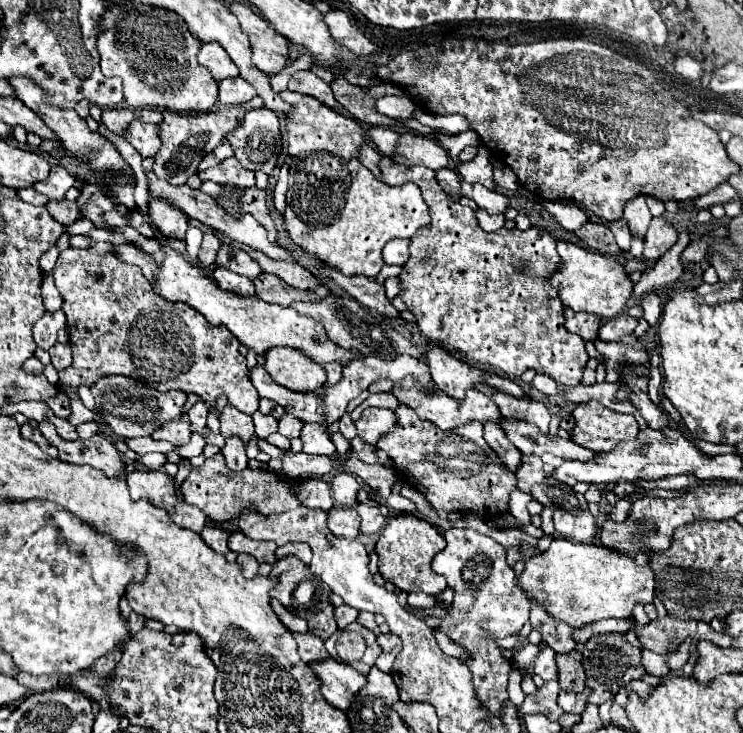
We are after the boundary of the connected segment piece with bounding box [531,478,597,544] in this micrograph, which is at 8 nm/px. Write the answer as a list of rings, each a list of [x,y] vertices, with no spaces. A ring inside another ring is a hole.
[[[545,478],[541,486],[533,486],[531,496],[539,504],[553,510],[557,532],[583,544],[593,542],[597,524],[587,510],[587,500],[583,498],[583,494],[577,494],[571,486],[565,486],[555,478]]]

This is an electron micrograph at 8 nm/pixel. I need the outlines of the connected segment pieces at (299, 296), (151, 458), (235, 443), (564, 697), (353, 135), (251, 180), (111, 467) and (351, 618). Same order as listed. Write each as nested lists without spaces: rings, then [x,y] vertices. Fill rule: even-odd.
[[[265,272],[257,280],[253,280],[253,286],[257,290],[257,298],[269,304],[281,304],[281,306],[291,306],[293,302],[299,302],[299,300],[319,302],[331,294],[325,284],[319,284],[315,290],[301,290],[281,282],[281,278],[277,278],[275,274],[265,274]]]
[[[145,454],[141,460],[139,460],[139,464],[141,466],[145,466],[145,468],[149,468],[149,470],[153,470],[153,468],[163,468],[163,464],[167,462],[167,456],[165,454]],[[145,460],[145,464],[141,464]]]
[[[231,436],[227,440],[227,444],[223,446],[223,456],[225,456],[225,464],[231,472],[243,472],[247,468],[247,454],[245,454],[245,446],[237,436]]]
[[[561,690],[557,704],[563,708],[563,712],[571,712],[571,714],[581,716],[585,710],[585,704],[587,704],[587,694],[585,692],[577,694],[577,692],[563,692]]]
[[[285,90],[281,92],[281,98],[293,106],[287,118],[287,154],[289,156],[299,156],[301,152],[313,152],[313,150],[325,150],[331,154],[337,154],[341,158],[357,158],[359,148],[365,142],[365,130],[357,120],[353,120],[347,114],[337,114],[329,108],[325,108],[319,100]]]
[[[227,158],[221,164],[207,168],[205,172],[199,172],[201,180],[211,180],[217,184],[235,184],[241,188],[251,188],[255,186],[255,176],[251,170],[243,168],[237,158]]]
[[[39,422],[41,434],[59,450],[59,458],[71,464],[89,464],[103,474],[109,474],[109,478],[117,478],[117,474],[125,474],[125,462],[119,454],[119,450],[105,440],[103,436],[95,434],[89,440],[75,440],[65,442],[57,436],[57,430],[51,422]]]
[[[341,604],[341,606],[335,608],[335,620],[337,626],[339,626],[339,630],[343,630],[347,624],[351,624],[351,622],[355,622],[355,618],[357,618],[357,610],[355,608],[351,608],[351,606],[347,606],[347,604]]]

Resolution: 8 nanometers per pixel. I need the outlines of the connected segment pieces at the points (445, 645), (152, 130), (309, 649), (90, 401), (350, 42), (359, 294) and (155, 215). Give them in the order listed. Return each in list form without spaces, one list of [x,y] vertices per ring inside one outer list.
[[[435,630],[435,640],[437,640],[439,648],[443,650],[443,654],[449,654],[449,656],[455,656],[455,658],[461,658],[461,660],[469,660],[469,654],[465,654],[465,650],[461,650],[461,646],[457,646],[445,634],[441,634],[441,632]]]
[[[129,122],[129,128],[125,132],[125,140],[143,156],[155,156],[161,148],[161,140],[157,136],[157,124],[145,124],[145,122]]]
[[[307,632],[307,634],[301,634],[297,638],[297,646],[299,646],[299,656],[303,662],[307,664],[313,664],[313,662],[321,662],[325,658],[329,658],[323,642],[319,636]]]
[[[79,385],[78,394],[86,407],[91,411],[97,413],[97,405],[95,404],[95,399],[93,398],[93,395],[91,394],[89,388],[85,385]]]
[[[329,10],[325,14],[325,24],[329,26],[329,32],[331,36],[341,44],[341,46],[347,46],[355,56],[367,56],[371,52],[377,50],[377,46],[367,40],[359,30],[357,26],[351,24],[349,16],[343,12],[343,10]]]
[[[323,266],[325,270],[329,270],[329,276],[351,296],[355,298],[361,306],[367,306],[383,316],[395,318],[399,316],[399,312],[393,308],[393,304],[389,302],[389,298],[385,296],[385,288],[383,284],[369,280],[369,278],[361,278],[361,276],[343,276],[337,270],[331,270],[329,266]]]
[[[151,200],[147,204],[147,214],[151,224],[163,234],[163,238],[185,238],[187,230],[187,218],[181,214],[181,210],[171,208],[165,200]]]

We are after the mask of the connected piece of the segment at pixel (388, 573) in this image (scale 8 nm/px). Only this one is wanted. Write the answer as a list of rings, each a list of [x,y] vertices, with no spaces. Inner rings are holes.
[[[413,514],[395,516],[385,526],[375,546],[375,552],[379,556],[379,572],[387,582],[393,582],[399,590],[405,592],[421,590],[425,594],[439,596],[447,588],[447,582],[437,572],[433,572],[431,560],[443,548],[445,548],[445,538],[435,524],[429,524]]]

